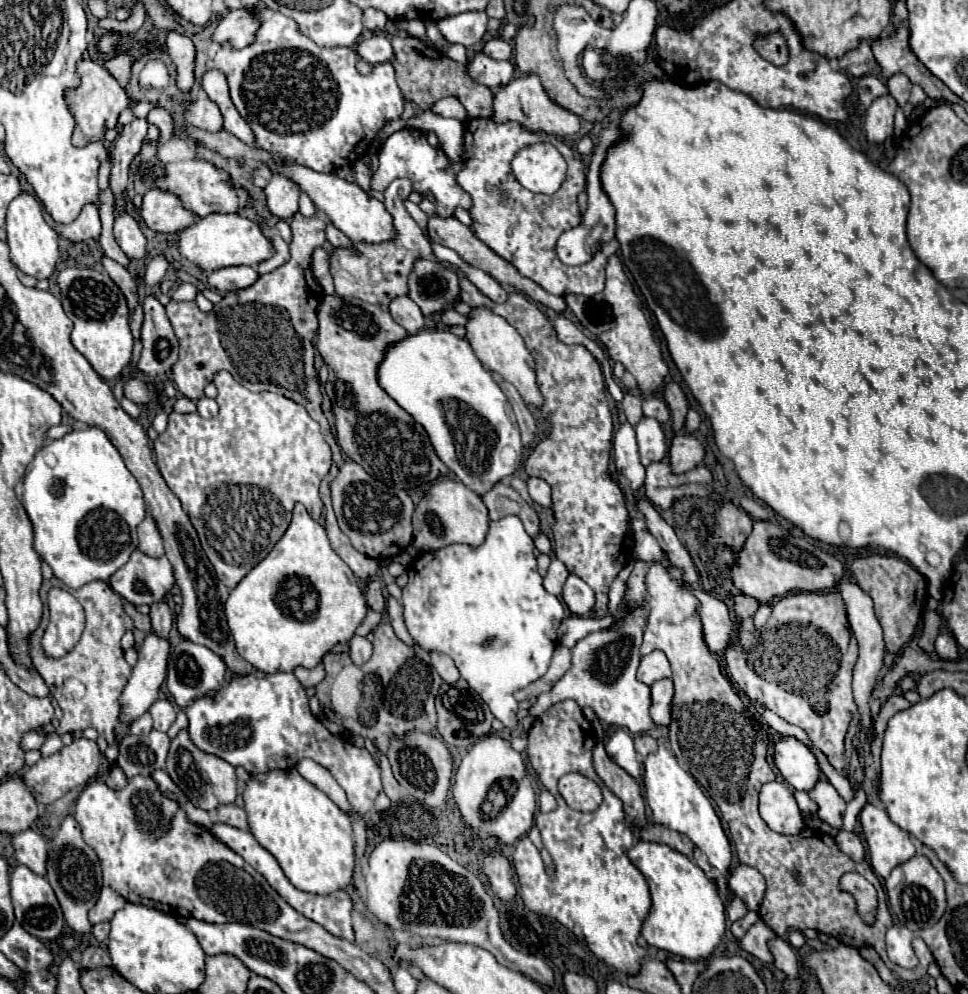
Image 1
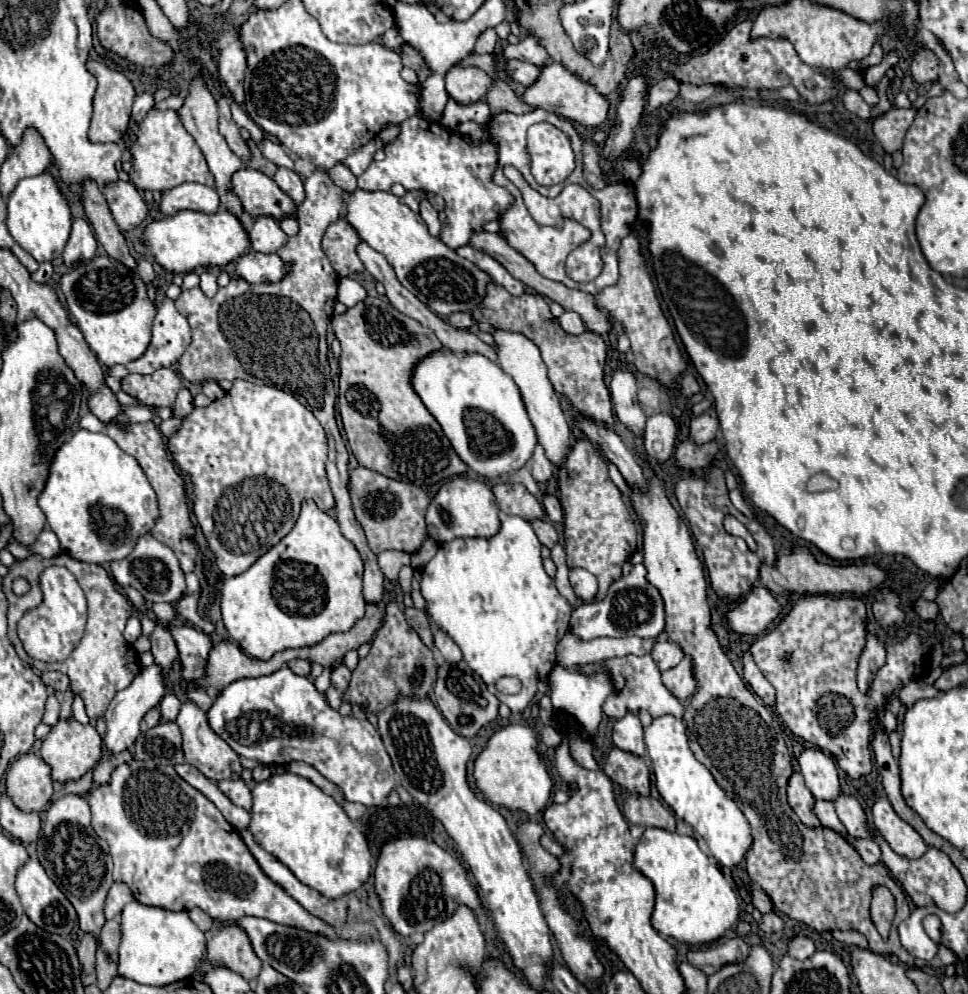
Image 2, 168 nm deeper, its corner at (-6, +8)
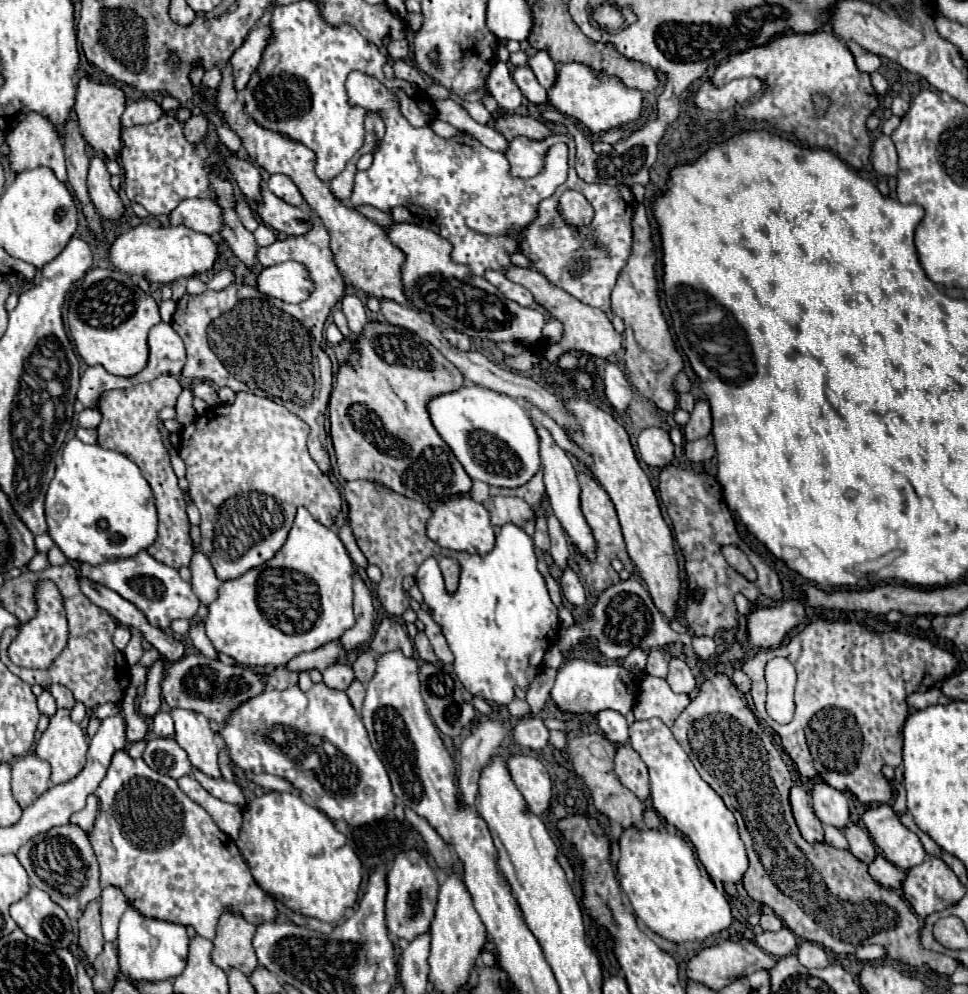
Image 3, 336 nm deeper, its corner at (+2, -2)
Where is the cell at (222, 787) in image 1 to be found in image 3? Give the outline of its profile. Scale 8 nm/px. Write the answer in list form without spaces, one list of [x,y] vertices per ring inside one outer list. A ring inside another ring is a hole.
[[[173,708],[171,718],[175,722],[175,740],[187,752],[191,766],[211,778],[221,778],[219,746],[215,744],[209,720],[199,712],[181,708]]]

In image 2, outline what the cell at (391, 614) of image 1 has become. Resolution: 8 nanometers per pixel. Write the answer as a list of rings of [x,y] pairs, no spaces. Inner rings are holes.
[[[405,608],[405,618],[407,618],[409,626],[421,636],[423,644],[427,648],[433,648],[433,632],[431,632],[431,624],[429,624],[427,614],[417,608]]]

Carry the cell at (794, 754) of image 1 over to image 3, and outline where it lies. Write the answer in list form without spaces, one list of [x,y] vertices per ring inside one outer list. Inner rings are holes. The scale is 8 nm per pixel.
[[[815,780],[809,786],[809,798],[811,798],[811,808],[813,808],[815,816],[823,824],[831,824],[835,828],[845,828],[851,822],[847,798],[839,790],[831,788],[827,782]]]

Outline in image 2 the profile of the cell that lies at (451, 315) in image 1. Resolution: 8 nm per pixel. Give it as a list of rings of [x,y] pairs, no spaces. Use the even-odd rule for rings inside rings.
[[[455,312],[455,314],[451,314],[447,318],[447,322],[451,322],[451,326],[461,328],[461,330],[469,330],[473,326],[473,318],[467,312]]]

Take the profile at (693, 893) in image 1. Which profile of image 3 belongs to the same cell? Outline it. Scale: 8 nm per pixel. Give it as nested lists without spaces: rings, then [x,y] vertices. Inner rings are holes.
[[[649,828],[625,830],[623,836],[619,838],[617,878],[619,878],[621,890],[627,894],[629,902],[635,910],[635,916],[639,920],[643,920],[643,924],[647,928],[651,928],[655,934],[659,934],[671,942],[683,944],[683,942],[705,940],[705,938],[729,928],[733,922],[727,898],[715,888],[711,878],[701,876],[693,848],[689,846],[689,842],[683,836],[667,834],[667,832],[659,832],[659,830],[649,830]]]

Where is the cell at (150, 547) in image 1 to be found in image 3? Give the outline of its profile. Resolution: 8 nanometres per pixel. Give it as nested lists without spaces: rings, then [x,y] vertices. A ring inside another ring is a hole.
[[[161,374],[159,378],[147,382],[147,384],[137,384],[131,390],[107,390],[99,396],[99,410],[103,414],[101,424],[97,426],[99,432],[99,446],[109,448],[115,452],[121,452],[127,456],[131,462],[135,462],[149,482],[153,496],[155,496],[155,506],[159,514],[159,536],[157,540],[147,548],[147,552],[179,570],[181,566],[189,566],[191,556],[193,556],[193,546],[189,538],[189,520],[185,514],[185,500],[183,500],[183,490],[177,484],[177,476],[171,468],[171,460],[167,454],[167,448],[161,440],[161,434],[157,430],[157,412],[165,406],[173,406],[181,394],[181,384],[175,376],[171,374]]]

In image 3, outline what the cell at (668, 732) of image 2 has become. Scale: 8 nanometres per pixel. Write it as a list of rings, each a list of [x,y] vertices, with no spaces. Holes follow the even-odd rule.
[[[649,718],[629,726],[629,738],[633,750],[639,752],[649,768],[653,808],[691,840],[699,862],[705,866],[713,882],[739,882],[749,866],[749,860],[737,834],[735,816],[727,810],[721,796],[699,776],[687,752],[673,738],[671,730],[659,718]]]

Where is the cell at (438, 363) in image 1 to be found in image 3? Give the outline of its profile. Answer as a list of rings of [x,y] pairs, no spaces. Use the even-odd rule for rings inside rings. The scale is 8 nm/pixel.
[[[463,384],[455,392],[439,394],[429,400],[427,412],[439,436],[453,450],[471,480],[487,482],[489,486],[517,488],[529,482],[539,470],[539,438],[529,414],[521,404],[489,388]]]

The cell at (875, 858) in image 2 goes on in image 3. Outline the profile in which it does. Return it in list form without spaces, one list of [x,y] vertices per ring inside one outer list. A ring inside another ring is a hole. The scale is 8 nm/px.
[[[877,854],[875,860],[869,862],[869,876],[887,888],[899,888],[899,882],[905,874],[899,868],[895,868],[889,860],[885,860],[881,854]]]

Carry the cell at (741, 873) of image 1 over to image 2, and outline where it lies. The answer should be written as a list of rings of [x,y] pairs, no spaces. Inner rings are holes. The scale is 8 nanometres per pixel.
[[[753,892],[753,904],[755,904],[755,908],[757,908],[761,914],[773,912],[771,898],[769,898],[765,892]]]

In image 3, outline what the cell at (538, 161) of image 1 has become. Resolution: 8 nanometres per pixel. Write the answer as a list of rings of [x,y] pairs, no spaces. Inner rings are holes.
[[[353,72],[347,78],[347,94],[349,102],[357,106],[369,108],[369,104],[383,104],[381,112],[387,126],[383,146],[373,152],[371,168],[355,174],[351,204],[371,204],[383,212],[391,212],[395,206],[405,206],[411,214],[425,216],[439,226],[439,234],[449,238],[453,246],[453,262],[469,266],[477,276],[483,276],[489,268],[505,270],[509,266],[507,254],[519,250],[517,244],[499,250],[501,256],[497,256],[497,260],[473,260],[469,258],[469,248],[459,246],[459,228],[469,226],[479,234],[515,238],[517,232],[535,218],[537,204],[543,198],[549,198],[557,186],[567,180],[567,144],[559,142],[547,150],[545,166],[537,176],[527,180],[511,178],[505,156],[489,152],[489,148],[479,144],[475,138],[457,134],[455,138],[445,140],[431,128],[413,128],[403,116],[399,116],[395,96],[375,78]]]

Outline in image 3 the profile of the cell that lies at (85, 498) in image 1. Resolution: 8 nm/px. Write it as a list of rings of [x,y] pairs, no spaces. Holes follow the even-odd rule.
[[[77,438],[69,440],[63,448],[61,466],[57,468],[47,490],[45,518],[49,526],[49,536],[61,548],[61,552],[69,560],[87,562],[91,566],[99,566],[107,560],[135,556],[139,550],[147,548],[157,536],[157,510],[153,502],[153,492],[141,470],[121,452],[103,450],[97,444],[89,446]]]

